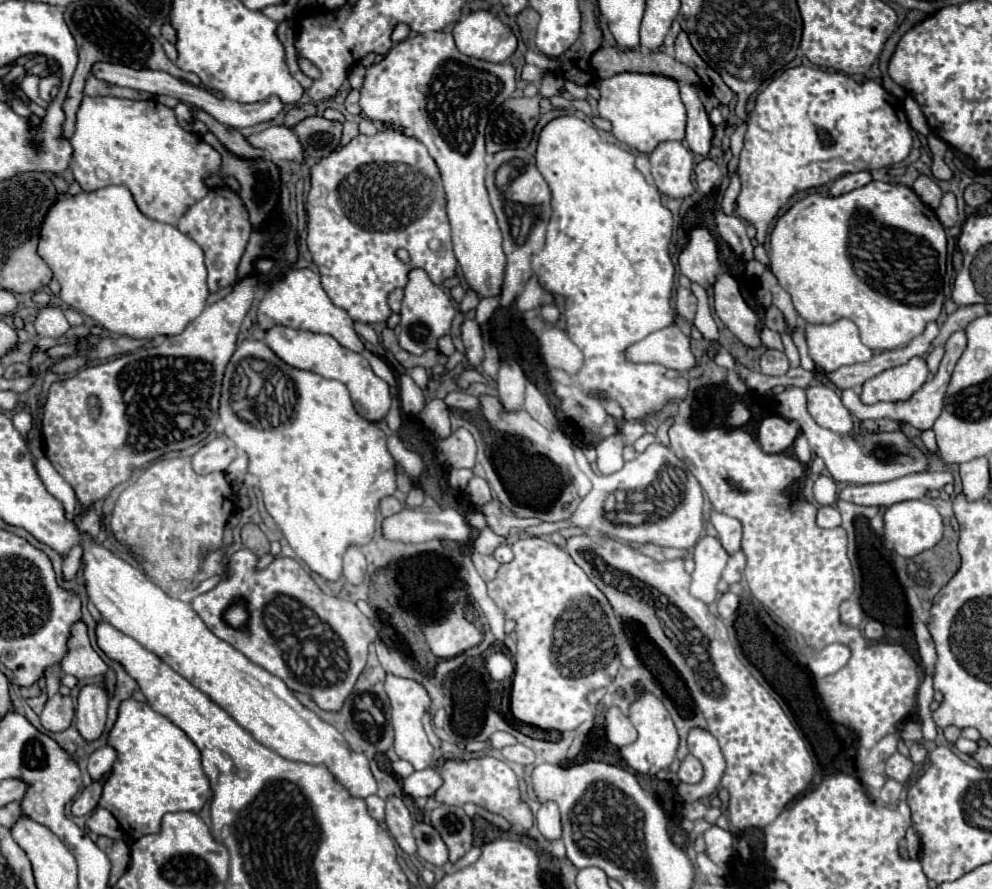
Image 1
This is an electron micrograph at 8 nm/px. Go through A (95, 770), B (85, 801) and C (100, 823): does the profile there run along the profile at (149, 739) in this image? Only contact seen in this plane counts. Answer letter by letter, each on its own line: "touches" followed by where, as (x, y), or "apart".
A: touches (115, 758)
B: touches (101, 792)
C: touches (114, 818)

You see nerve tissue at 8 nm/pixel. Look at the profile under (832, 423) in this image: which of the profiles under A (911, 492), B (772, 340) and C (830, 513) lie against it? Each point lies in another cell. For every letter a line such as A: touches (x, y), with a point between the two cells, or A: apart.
A: apart
B: apart
C: apart

